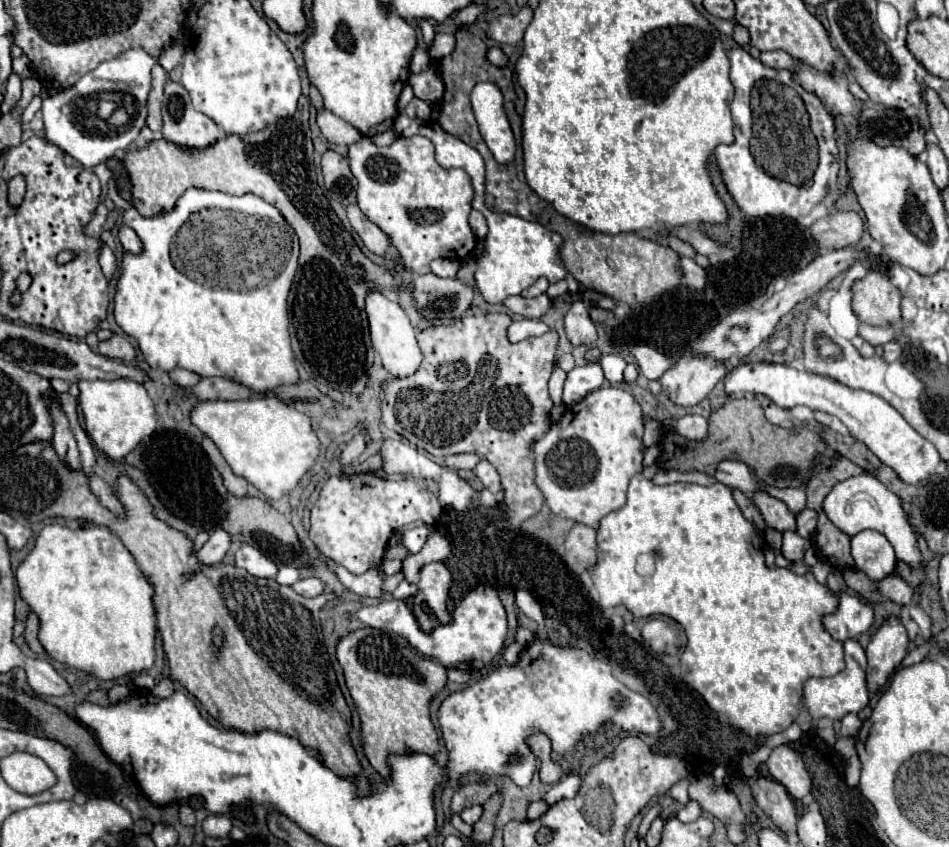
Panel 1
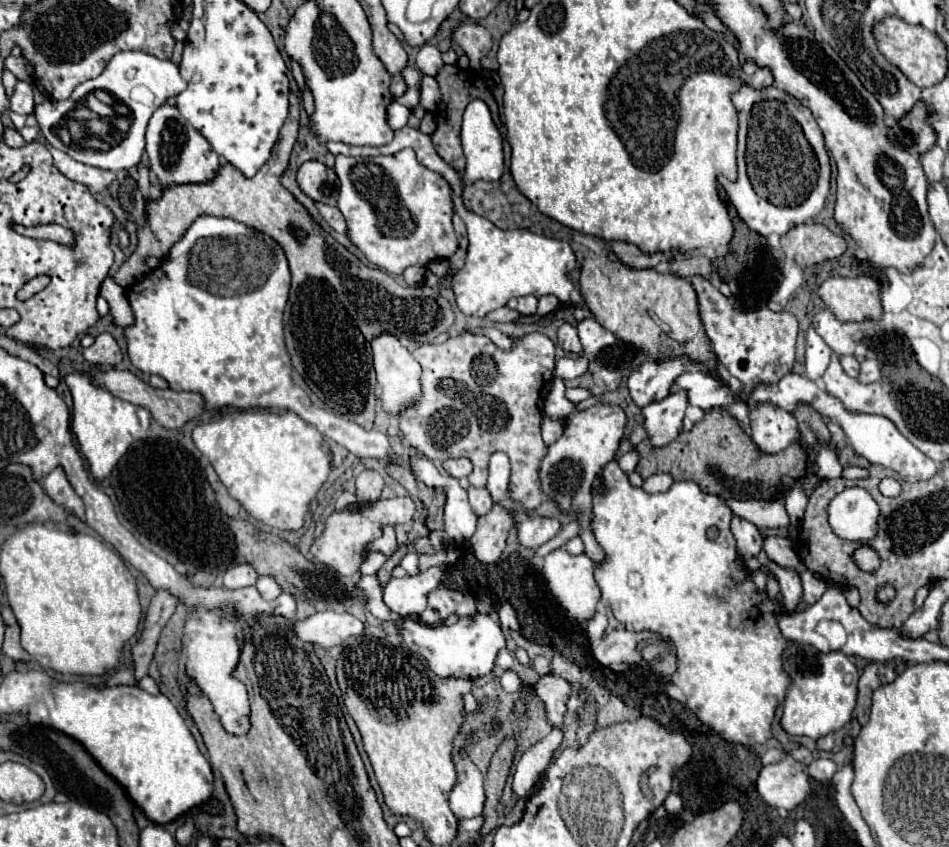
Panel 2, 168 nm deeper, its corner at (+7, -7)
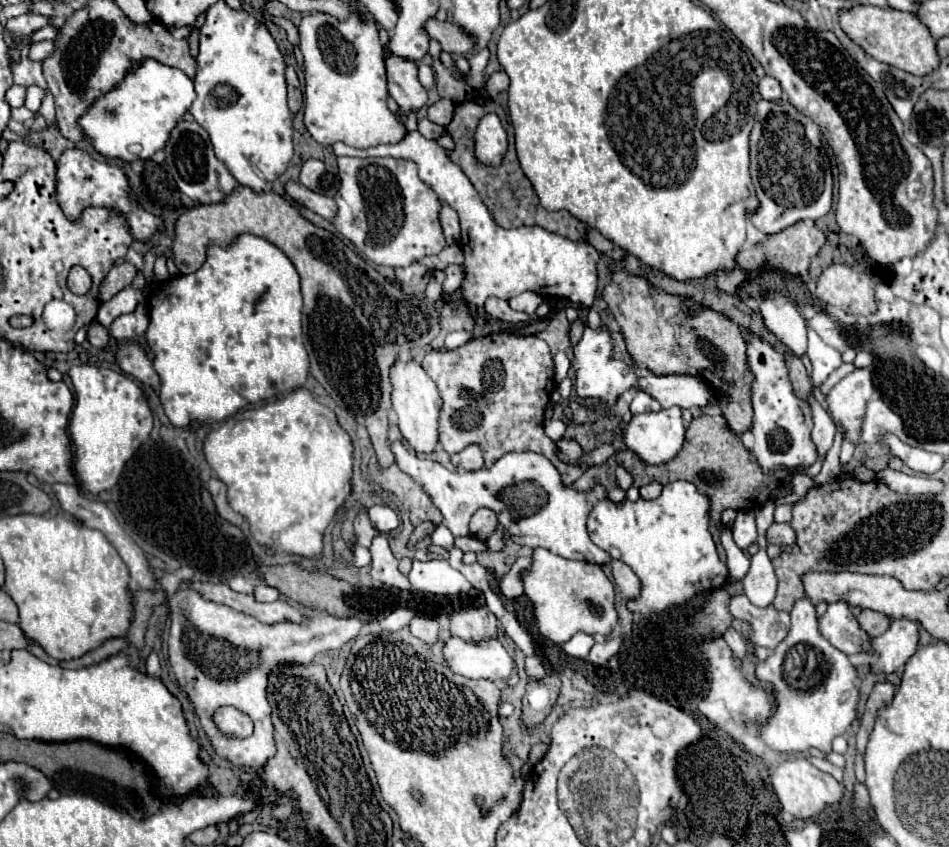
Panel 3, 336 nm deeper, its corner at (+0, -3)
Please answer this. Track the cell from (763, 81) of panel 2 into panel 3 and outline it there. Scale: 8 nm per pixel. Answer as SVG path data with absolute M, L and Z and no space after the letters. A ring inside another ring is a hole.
M764 76L758 84L758 90L760 90L762 98L766 98L766 100L780 100L782 98L782 86L772 76Z

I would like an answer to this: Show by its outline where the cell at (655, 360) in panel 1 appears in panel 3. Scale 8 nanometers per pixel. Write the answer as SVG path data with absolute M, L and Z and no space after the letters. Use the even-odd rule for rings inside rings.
M638 390L634 394L634 400L630 402L630 410L632 414L642 414L642 412L658 412L662 410L660 402L656 402L656 398L652 398L650 394L644 394L644 390Z

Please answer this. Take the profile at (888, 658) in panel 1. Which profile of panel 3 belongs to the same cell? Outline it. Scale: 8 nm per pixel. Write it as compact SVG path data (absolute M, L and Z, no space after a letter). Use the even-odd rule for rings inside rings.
M878 682L866 702L866 710L864 710L864 716L862 716L862 724L860 724L860 730L856 734L856 746L860 752L864 752L866 744L868 744L868 736L874 728L874 720L876 720L876 712L880 708L884 708L892 696L894 696L894 690L896 686L892 682Z

